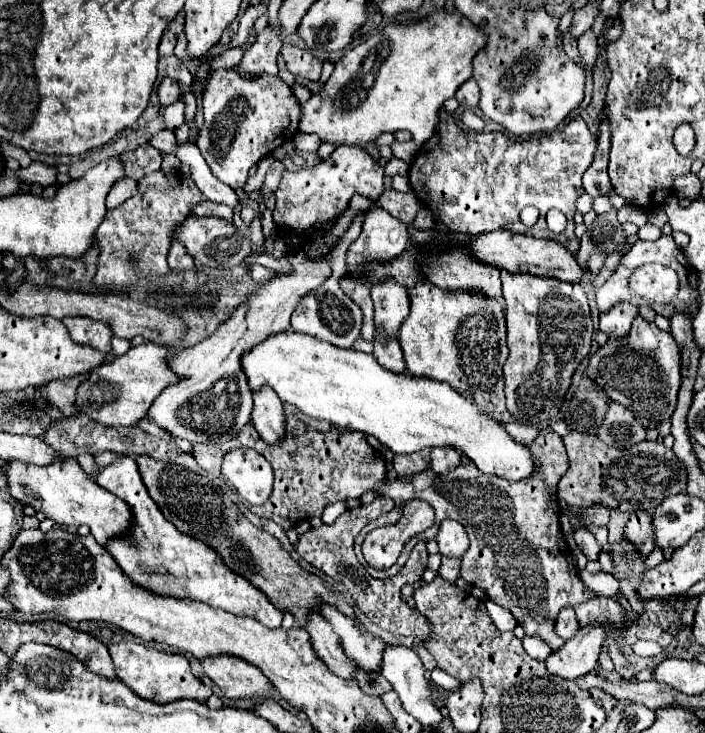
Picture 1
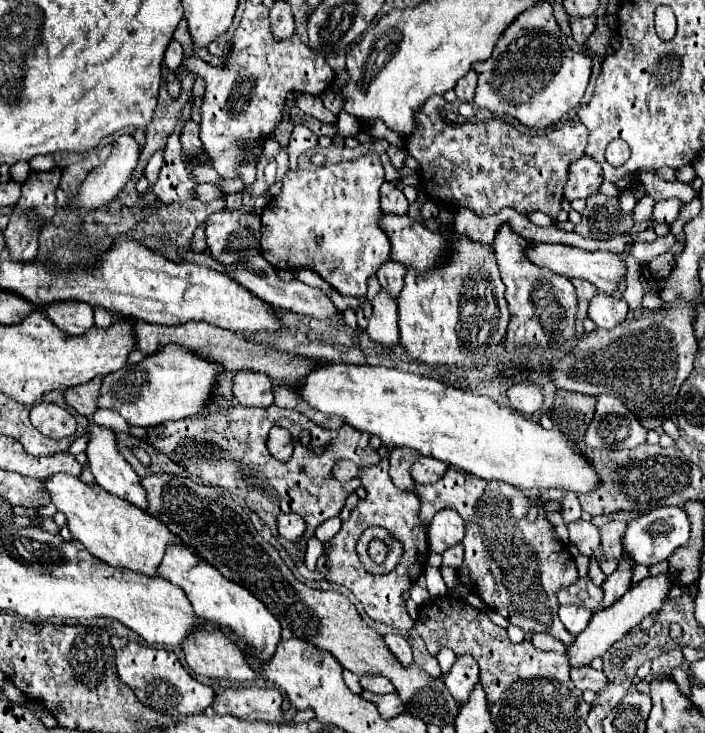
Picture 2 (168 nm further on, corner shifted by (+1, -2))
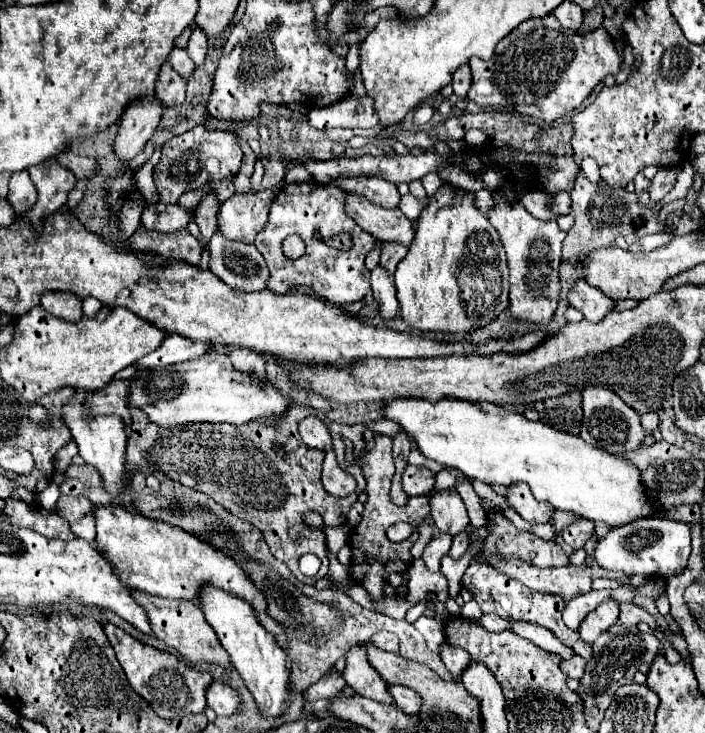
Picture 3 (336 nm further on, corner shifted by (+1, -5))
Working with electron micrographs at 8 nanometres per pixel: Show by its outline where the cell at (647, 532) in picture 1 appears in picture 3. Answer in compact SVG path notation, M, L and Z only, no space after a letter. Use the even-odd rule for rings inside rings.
M614 598L604 600L580 624L580 628L578 628L580 638L584 642L594 642L604 630L608 630L612 624L616 624L618 614L620 614L620 604Z

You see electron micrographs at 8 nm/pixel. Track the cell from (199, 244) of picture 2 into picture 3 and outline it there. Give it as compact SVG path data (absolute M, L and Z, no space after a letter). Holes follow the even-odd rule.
M210 192L196 208L196 222L198 222L198 228L200 228L200 234L202 234L202 242L208 244L210 238L214 236L214 228L216 228L216 214L218 214L218 198L214 196L214 192Z

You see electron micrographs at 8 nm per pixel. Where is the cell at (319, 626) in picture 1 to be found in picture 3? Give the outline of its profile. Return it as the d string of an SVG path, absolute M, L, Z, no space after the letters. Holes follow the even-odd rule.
M388 686L388 692L392 694L396 706L406 712L406 714L418 714L418 708L420 708L420 696L406 688L406 686Z

